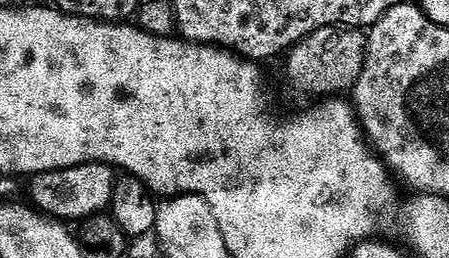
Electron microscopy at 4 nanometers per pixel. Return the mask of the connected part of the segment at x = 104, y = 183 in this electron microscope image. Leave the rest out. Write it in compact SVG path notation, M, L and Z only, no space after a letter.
M84 163L67 169L44 171L28 180L28 202L41 214L55 220L80 221L104 212L113 199L114 168L107 163Z

